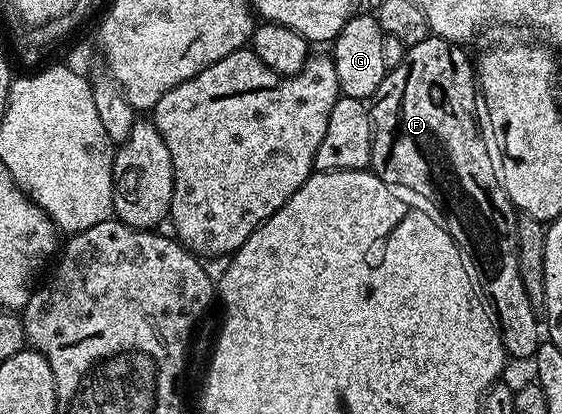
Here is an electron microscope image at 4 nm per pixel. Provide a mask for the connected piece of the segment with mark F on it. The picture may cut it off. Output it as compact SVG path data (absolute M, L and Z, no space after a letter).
M431 35L409 46L400 65L387 72L369 106L370 119L374 122L372 172L385 185L397 191L404 203L423 209L432 215L432 219L436 219L436 223L445 227L448 235L452 235L468 275L480 286L481 296L488 302L498 322L507 354L511 358L533 358L540 344L540 321L534 318L537 317L536 311L528 303L528 295L520 279L519 214L502 186L500 150L494 141L490 113L486 108L480 108L476 69L466 58L466 51L461 45Z

